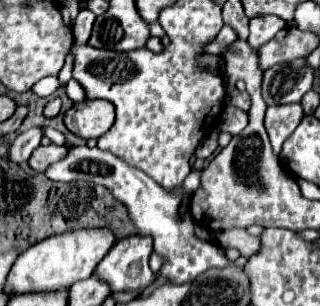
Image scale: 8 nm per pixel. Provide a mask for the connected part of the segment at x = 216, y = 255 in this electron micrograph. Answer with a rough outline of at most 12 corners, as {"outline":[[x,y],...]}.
{"outline":[[75,146],[45,174],[109,188],[137,234],[153,238],[159,276],[193,282],[227,268],[225,248],[197,238],[181,196],[111,152]]}

